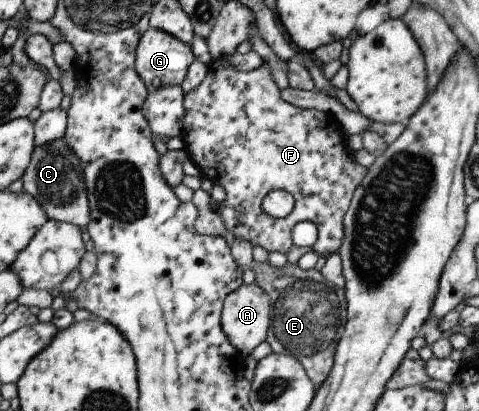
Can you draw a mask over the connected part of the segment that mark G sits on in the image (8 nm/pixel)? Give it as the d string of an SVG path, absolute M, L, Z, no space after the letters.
M153 28L144 32L135 50L136 72L149 92L163 86L180 85L194 61L195 56L189 44L183 43L170 33Z

